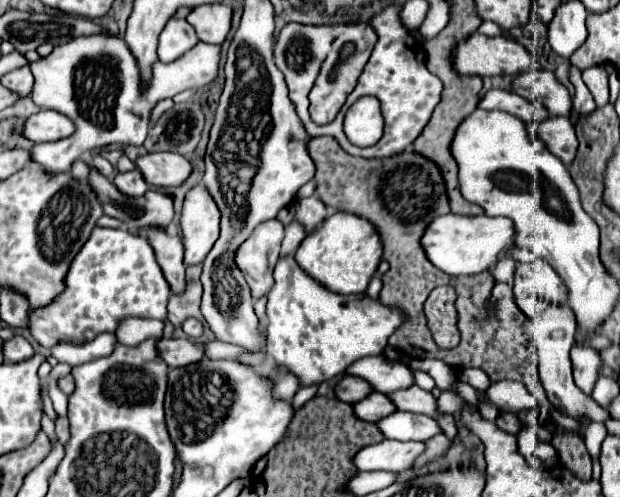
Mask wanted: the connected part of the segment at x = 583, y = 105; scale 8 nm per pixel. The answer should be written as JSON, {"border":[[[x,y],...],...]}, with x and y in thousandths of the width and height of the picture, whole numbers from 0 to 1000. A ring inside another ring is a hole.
{"border":[[[929,137],[919,141],[919,161],[923,161],[923,169],[929,173],[929,193],[926,193],[926,229],[919,233],[923,249],[929,245],[932,229],[955,229],[955,225],[961,221],[961,209],[958,209],[958,201],[955,201],[955,189],[952,189],[952,181],[945,177],[945,169],[939,165],[935,149],[939,149],[939,145],[932,145]]]}

